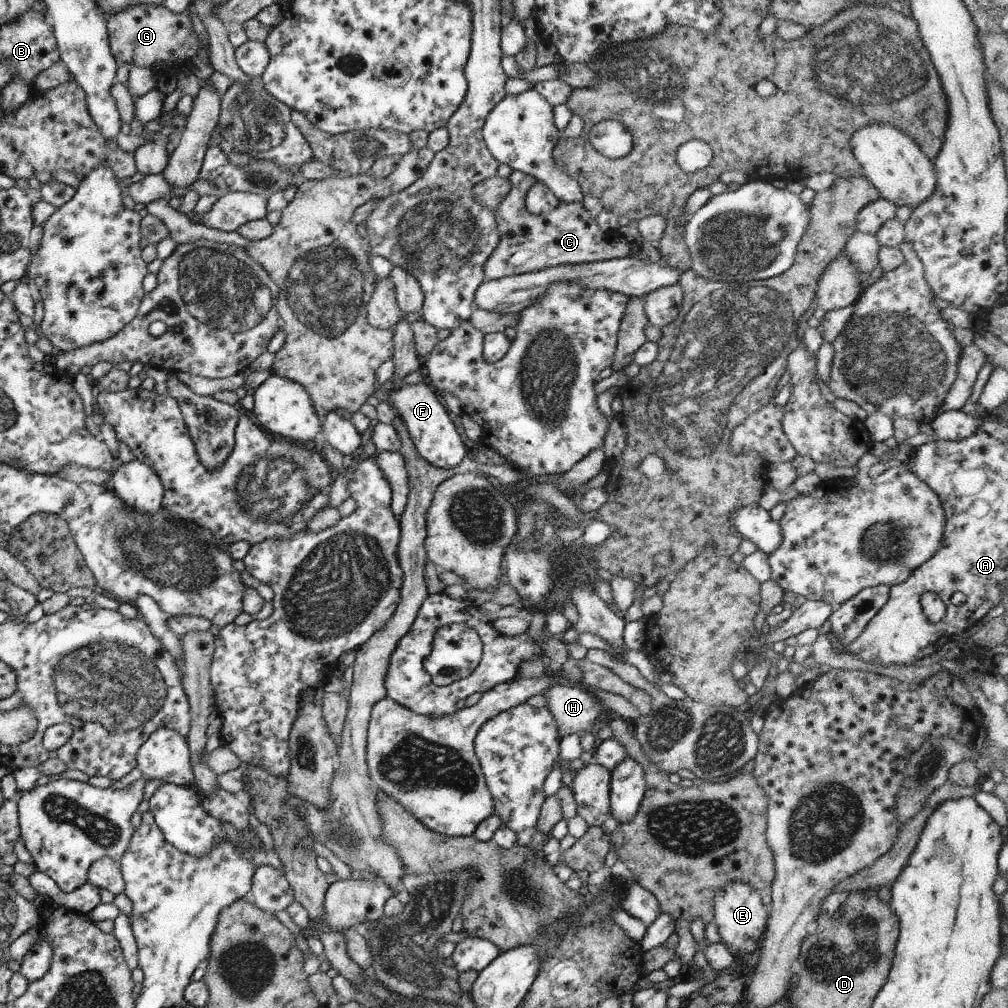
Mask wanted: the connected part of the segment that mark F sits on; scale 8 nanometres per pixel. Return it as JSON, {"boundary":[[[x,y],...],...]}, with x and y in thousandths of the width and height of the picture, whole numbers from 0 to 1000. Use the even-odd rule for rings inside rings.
{"boundary":[[[416,379],[410,383],[400,382],[394,387],[378,385],[373,387],[369,393],[375,398],[390,403],[391,410],[398,415],[415,452],[430,464],[436,464],[436,466],[453,465],[461,459],[460,450],[463,444],[457,438],[449,419],[445,417],[439,398],[427,382],[424,383],[424,381]]]}

